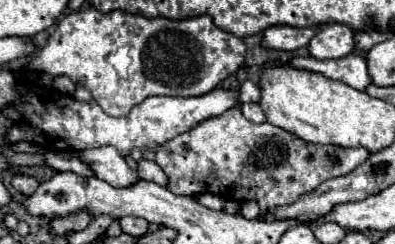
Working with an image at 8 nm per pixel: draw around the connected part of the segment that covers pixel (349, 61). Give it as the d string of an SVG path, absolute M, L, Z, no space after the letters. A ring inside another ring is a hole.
M359 52L349 54L345 58L337 58L337 60L317 60L317 58L309 58L309 56L295 56L287 62L287 66L321 74L329 80L339 80L357 90L365 90L371 84L365 58Z

